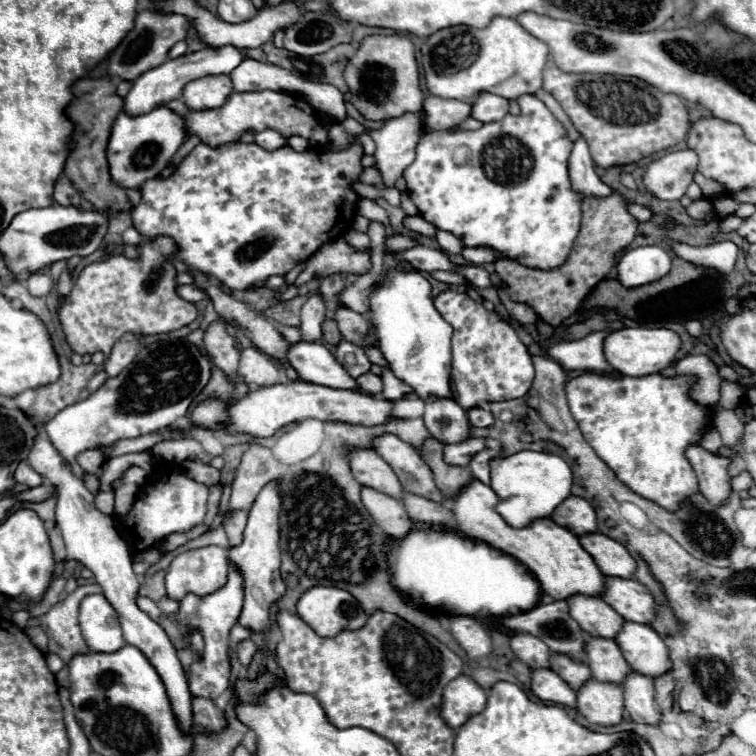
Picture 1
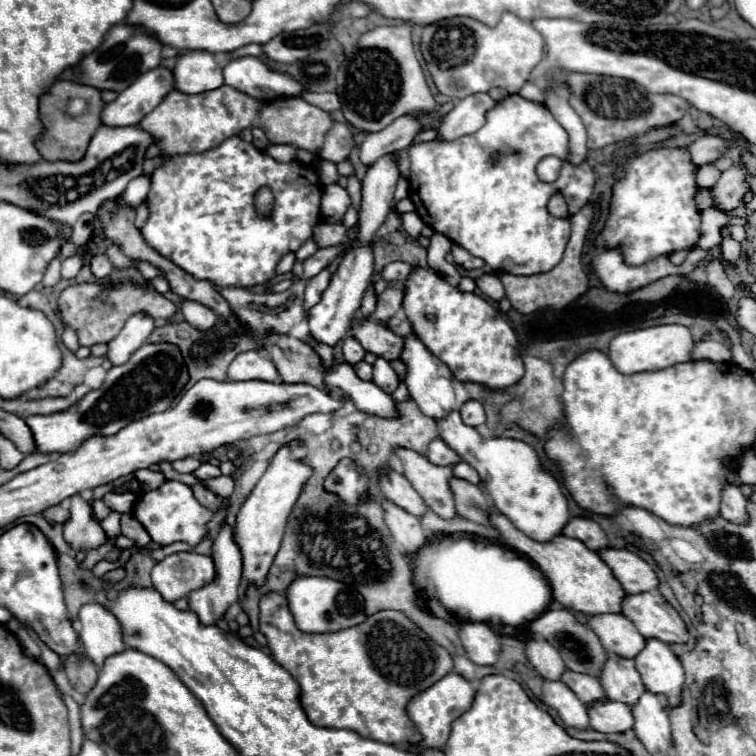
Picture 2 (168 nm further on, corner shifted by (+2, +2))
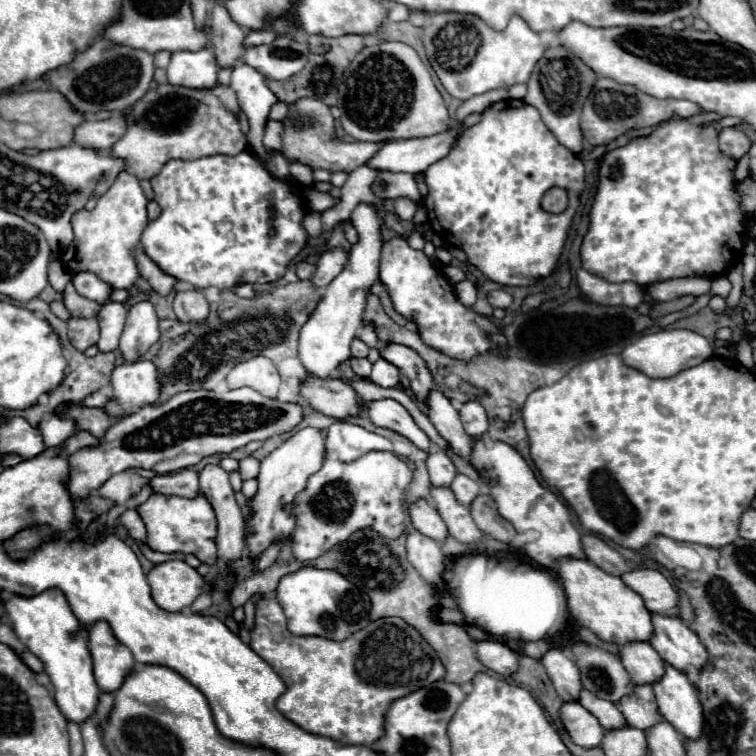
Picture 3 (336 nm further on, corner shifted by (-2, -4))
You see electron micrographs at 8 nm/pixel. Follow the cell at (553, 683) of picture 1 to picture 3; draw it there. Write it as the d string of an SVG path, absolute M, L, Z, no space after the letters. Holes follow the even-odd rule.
M564 703L560 709L560 717L576 745L580 745L584 749L600 747L604 729L600 727L598 719L594 715L590 715L580 703Z

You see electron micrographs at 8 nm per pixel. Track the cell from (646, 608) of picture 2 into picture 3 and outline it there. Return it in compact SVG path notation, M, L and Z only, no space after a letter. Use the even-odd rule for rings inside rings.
M652 613L654 635L650 645L658 655L674 669L686 673L690 667L702 671L708 663L706 647L700 643L698 635L692 633L680 617L662 617Z

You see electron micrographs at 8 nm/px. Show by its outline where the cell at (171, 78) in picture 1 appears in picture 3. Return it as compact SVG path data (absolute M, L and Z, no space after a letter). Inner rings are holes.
M120 113L114 119L108 121L82 121L74 129L74 143L84 147L84 149L94 149L94 151L108 151L116 139L124 135L124 113Z

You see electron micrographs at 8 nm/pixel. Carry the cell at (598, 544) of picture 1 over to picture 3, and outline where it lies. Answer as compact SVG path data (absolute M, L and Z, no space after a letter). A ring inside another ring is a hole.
M638 569L622 575L622 581L642 595L648 611L664 615L664 617L678 617L678 593L670 585L670 581L656 569Z

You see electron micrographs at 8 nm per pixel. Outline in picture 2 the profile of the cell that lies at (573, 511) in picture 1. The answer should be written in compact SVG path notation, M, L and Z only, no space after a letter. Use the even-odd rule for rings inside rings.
M570 517L570 521L566 523L564 531L562 531L566 537L576 537L580 539L588 549L592 551L598 551L602 547L608 545L608 539L606 539L606 533L600 529L600 525L590 519L590 517Z

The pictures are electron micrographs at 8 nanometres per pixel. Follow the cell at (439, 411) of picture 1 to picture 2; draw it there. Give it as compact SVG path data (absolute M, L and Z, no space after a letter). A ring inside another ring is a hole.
M450 411L446 417L436 421L440 439L452 447L464 461L468 461L482 477L482 485L486 493L492 497L494 507L504 513L512 525L516 525L522 533L530 533L534 541L548 541L548 537L556 537L562 533L562 527L568 523L570 511L566 503L566 495L562 491L560 481L544 469L538 453L524 441L518 439L488 439L482 441L474 427L464 425L458 411Z

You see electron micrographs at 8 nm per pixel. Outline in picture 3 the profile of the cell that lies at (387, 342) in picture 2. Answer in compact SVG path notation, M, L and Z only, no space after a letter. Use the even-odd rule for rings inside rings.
M390 343L382 349L382 357L396 365L410 379L410 389L414 391L416 399L428 403L428 395L434 389L434 377L420 355L410 347Z

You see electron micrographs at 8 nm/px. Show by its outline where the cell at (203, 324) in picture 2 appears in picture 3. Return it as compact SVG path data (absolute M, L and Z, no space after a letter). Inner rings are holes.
M200 289L176 291L174 313L180 321L204 323L204 315L208 315L208 301Z

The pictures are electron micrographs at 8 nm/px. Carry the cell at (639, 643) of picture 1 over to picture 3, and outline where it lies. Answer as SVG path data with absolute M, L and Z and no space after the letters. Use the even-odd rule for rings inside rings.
M666 665L666 675L654 685L654 695L662 717L678 733L682 733L686 739L698 739L702 735L702 705L694 685L684 673Z

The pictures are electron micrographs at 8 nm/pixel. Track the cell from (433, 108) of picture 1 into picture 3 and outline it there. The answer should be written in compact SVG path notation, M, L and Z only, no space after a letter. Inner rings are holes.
M302 97L294 101L288 109L288 115L280 121L282 123L282 155L288 161L298 161L302 165L308 165L310 169L326 169L330 173L334 171L354 171L356 167L364 165L374 153L380 143L344 143L334 135L334 117L330 113L330 107L322 103L320 99Z

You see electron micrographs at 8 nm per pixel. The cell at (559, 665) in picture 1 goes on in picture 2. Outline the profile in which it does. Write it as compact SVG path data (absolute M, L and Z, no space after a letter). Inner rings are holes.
M564 671L562 681L576 693L576 697L588 705L588 701L596 701L596 697L606 697L600 681L592 675L576 673L576 671Z

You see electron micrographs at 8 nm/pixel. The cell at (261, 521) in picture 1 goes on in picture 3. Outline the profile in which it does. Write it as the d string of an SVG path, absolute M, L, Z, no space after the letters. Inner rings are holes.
M304 427L276 447L262 459L258 475L258 493L252 499L252 517L248 521L250 535L246 547L252 559L256 559L274 539L288 537L292 533L292 499L306 487L308 475L316 473L324 463L324 433L316 427Z

